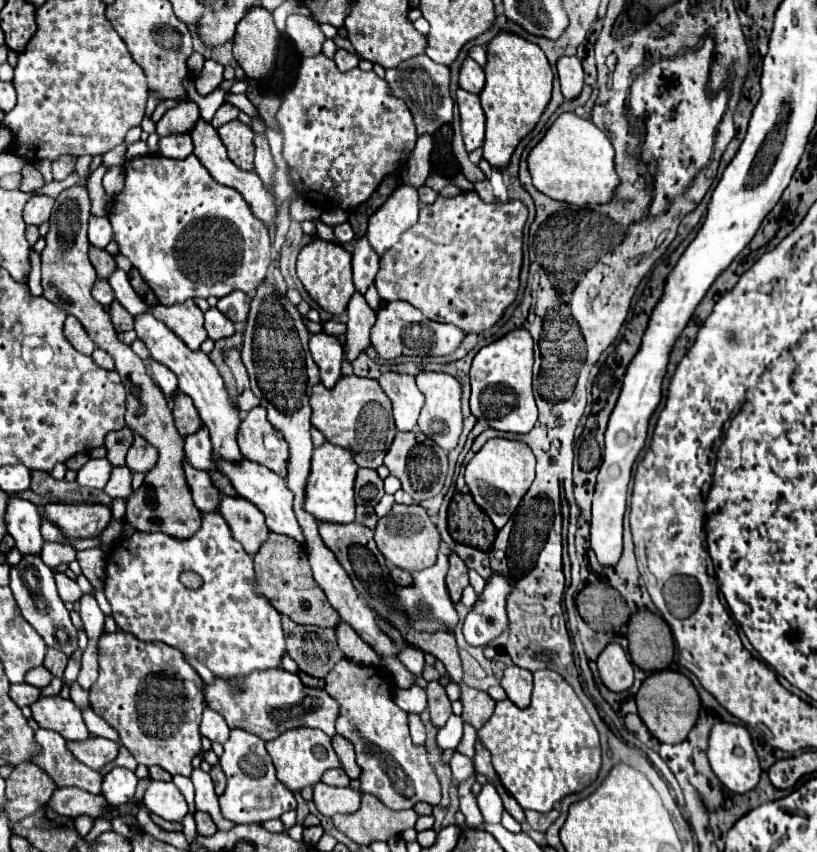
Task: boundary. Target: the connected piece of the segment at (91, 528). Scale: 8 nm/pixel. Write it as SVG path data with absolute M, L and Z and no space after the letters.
M52 503L44 507L44 517L54 521L70 538L88 538L108 527L112 511L108 505L98 505L98 503L96 505Z

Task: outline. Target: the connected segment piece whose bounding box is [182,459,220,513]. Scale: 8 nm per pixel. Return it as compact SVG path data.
M184 459L182 461L182 467L184 467L184 475L186 475L186 483L190 487L190 493L192 493L192 499L194 499L194 505L202 511L202 513L210 513L216 509L218 505L218 489L212 485L212 479L206 471L198 471L194 469L192 465L188 465L188 461Z

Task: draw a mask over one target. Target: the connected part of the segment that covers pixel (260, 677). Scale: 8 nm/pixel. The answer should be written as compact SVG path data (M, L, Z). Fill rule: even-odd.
M266 669L260 673L250 673L244 681L224 681L224 677L214 677L212 685L204 685L206 705L220 713L230 729L244 729L258 735L264 741L276 739L280 733L296 727L316 727L328 737L336 735L334 723L338 717L338 701L332 699L324 689L306 687L298 675L286 669Z

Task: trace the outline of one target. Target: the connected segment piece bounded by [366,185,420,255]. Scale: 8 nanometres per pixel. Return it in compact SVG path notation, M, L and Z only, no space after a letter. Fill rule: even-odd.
M400 185L370 217L366 235L378 255L398 243L400 235L418 221L418 209L418 189L412 185Z

